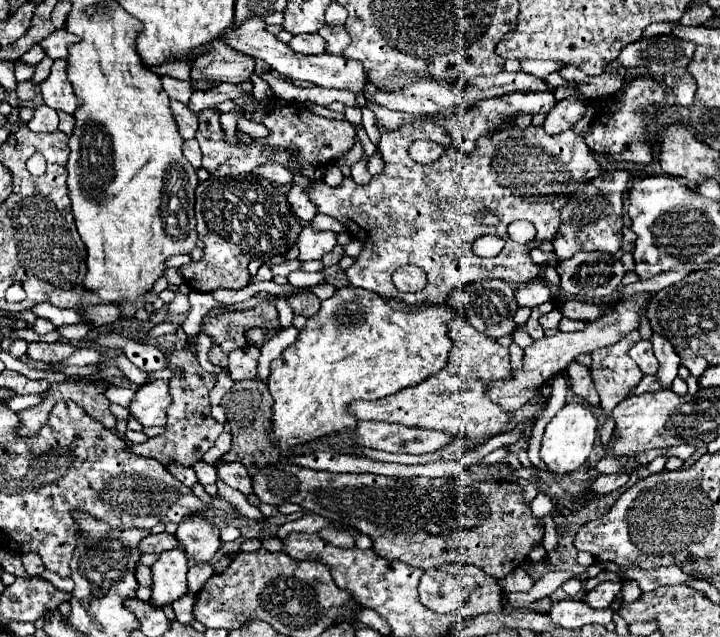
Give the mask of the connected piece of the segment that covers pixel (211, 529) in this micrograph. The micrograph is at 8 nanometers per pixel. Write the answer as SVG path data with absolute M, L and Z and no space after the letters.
M198 514L180 522L176 540L184 548L186 556L196 560L198 564L210 562L218 552L218 528Z

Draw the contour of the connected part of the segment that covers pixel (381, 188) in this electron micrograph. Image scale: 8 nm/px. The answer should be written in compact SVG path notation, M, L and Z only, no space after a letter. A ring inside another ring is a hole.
M432 118L412 122L396 132L380 130L380 134L378 148L386 162L386 170L380 176L374 176L366 186L358 186L352 178L344 178L338 188L328 188L318 180L310 190L310 200L316 204L318 212L346 224L348 234L364 244L356 262L346 270L348 280L354 286L406 304L444 304L456 288L484 278L524 284L542 276L540 266L532 262L528 252L542 240L552 240L556 236L560 226L560 206L556 206L556 200L562 200L554 198L554 208L548 204L544 208L542 198L550 194L572 194L578 182L586 182L600 174L600 164L592 150L586 146L584 138L572 130L550 136L544 128L530 126L526 132L520 132L512 126L480 138L472 154L456 150L452 138L448 138L446 130L436 126ZM416 138L440 142L446 150L436 162L422 166L408 156L408 146ZM562 184L568 184L568 190L562 190ZM484 206L498 212L498 226L480 226L474 212ZM514 220L528 220L534 224L536 238L528 244L510 240L506 228ZM482 234L496 234L506 242L498 256L480 258L472 252L472 242ZM406 264L420 266L426 272L428 280L422 292L406 294L396 290L392 272Z

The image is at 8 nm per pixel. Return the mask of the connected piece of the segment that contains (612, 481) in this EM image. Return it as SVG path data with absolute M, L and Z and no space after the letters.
M626 472L610 474L610 476L598 476L598 478L594 480L594 484L590 486L590 490L594 492L594 496L602 496L602 494L608 494L608 492L612 492L612 490L622 488L626 482L628 482L628 474L626 474Z

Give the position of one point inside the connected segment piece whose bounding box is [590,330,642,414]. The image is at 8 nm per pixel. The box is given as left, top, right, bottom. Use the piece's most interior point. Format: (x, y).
(615, 374)

